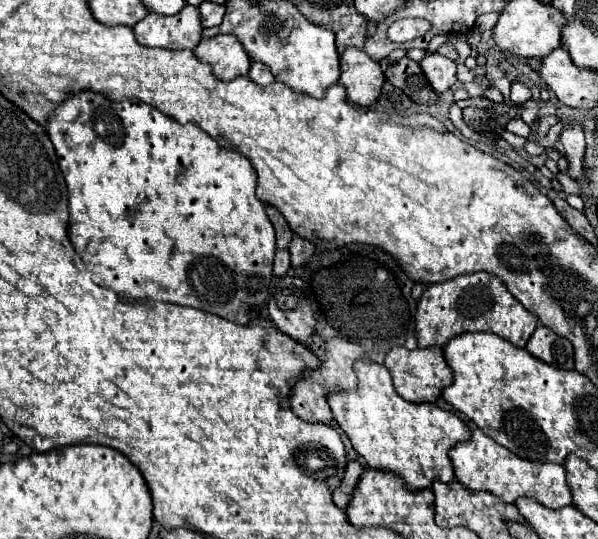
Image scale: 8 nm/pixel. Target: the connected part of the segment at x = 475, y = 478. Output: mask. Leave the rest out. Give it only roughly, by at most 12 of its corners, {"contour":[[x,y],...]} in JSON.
{"contour":[[473,430],[449,452],[455,478],[549,510],[573,504],[559,464],[519,460]]}

